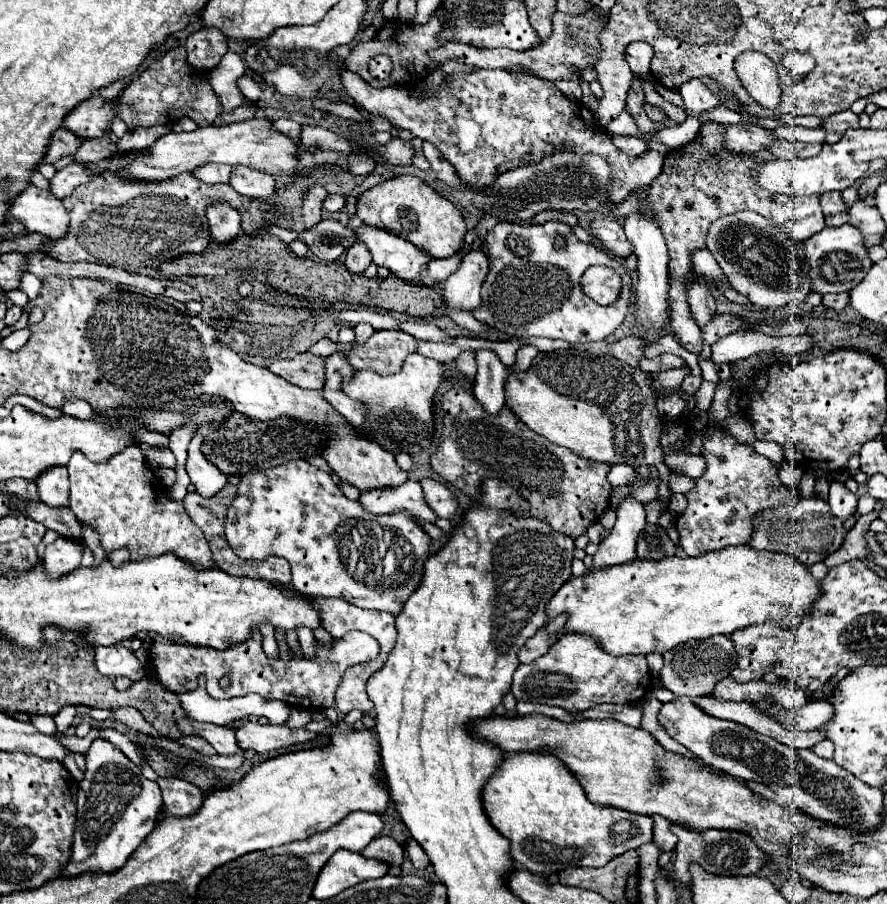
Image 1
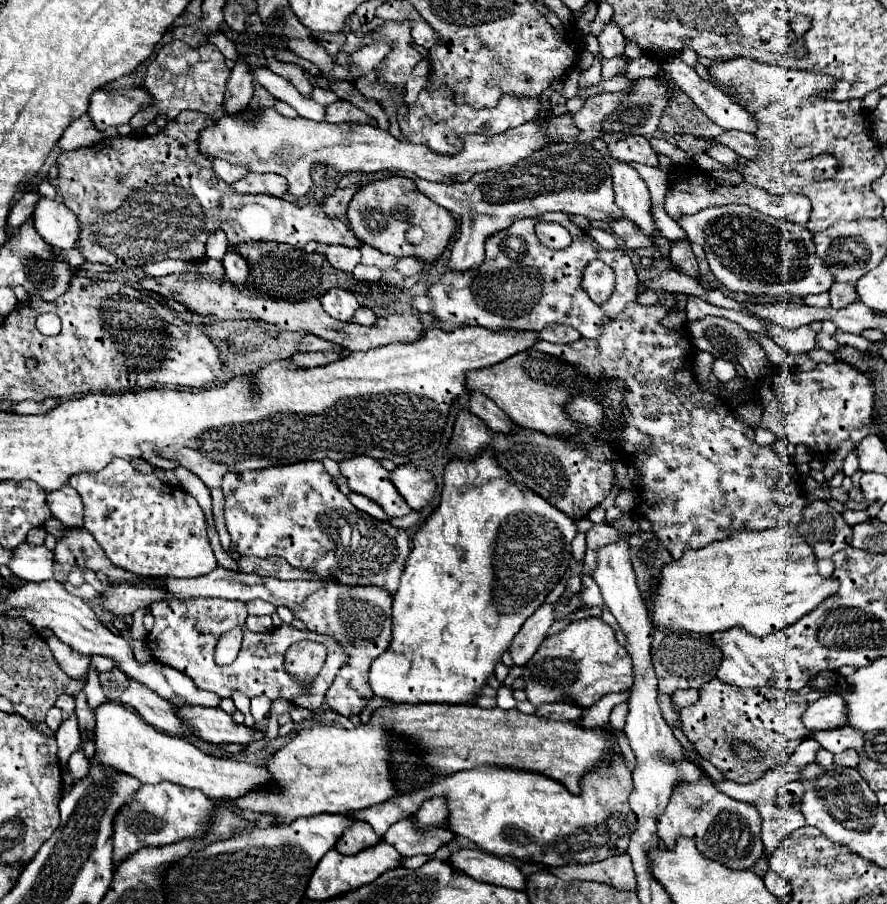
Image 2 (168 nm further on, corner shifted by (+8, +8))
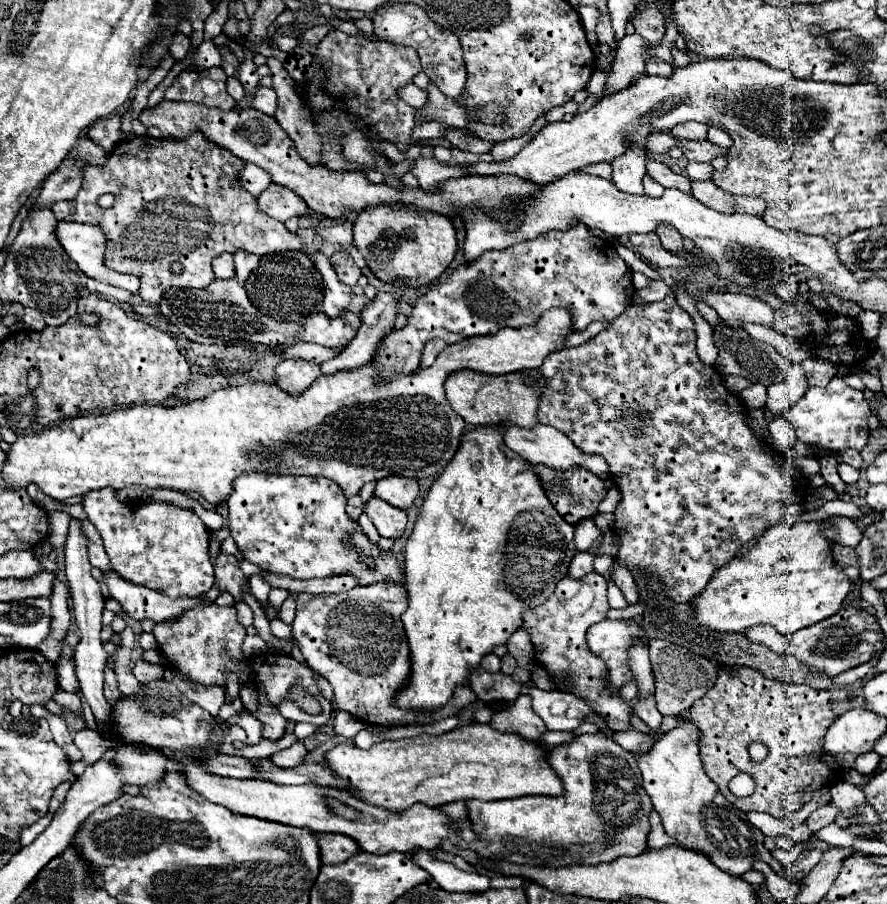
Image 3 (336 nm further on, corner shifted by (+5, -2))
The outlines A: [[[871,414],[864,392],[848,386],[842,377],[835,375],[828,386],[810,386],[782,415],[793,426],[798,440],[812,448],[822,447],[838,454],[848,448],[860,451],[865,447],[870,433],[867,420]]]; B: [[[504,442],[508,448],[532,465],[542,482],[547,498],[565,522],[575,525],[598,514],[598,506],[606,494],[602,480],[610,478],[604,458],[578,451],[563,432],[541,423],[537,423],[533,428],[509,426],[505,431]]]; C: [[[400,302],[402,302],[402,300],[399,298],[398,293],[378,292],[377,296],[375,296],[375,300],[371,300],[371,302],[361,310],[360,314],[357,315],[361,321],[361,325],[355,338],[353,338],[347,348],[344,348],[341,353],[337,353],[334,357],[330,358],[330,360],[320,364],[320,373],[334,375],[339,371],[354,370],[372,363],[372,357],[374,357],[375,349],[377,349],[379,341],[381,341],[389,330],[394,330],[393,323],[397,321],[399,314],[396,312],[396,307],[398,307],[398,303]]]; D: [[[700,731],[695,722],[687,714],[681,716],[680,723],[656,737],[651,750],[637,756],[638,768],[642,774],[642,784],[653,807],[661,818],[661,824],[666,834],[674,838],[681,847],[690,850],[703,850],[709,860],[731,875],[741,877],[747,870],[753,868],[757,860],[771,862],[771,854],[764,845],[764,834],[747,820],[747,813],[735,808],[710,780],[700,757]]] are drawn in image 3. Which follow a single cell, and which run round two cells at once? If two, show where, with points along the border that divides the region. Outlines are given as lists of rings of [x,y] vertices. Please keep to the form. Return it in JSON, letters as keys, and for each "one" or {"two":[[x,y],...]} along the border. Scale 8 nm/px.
{"A":"one","B":{"two":[[532,465],[542,464],[554,470],[580,465],[592,471],[601,481]]},"C":"one","D":"one"}

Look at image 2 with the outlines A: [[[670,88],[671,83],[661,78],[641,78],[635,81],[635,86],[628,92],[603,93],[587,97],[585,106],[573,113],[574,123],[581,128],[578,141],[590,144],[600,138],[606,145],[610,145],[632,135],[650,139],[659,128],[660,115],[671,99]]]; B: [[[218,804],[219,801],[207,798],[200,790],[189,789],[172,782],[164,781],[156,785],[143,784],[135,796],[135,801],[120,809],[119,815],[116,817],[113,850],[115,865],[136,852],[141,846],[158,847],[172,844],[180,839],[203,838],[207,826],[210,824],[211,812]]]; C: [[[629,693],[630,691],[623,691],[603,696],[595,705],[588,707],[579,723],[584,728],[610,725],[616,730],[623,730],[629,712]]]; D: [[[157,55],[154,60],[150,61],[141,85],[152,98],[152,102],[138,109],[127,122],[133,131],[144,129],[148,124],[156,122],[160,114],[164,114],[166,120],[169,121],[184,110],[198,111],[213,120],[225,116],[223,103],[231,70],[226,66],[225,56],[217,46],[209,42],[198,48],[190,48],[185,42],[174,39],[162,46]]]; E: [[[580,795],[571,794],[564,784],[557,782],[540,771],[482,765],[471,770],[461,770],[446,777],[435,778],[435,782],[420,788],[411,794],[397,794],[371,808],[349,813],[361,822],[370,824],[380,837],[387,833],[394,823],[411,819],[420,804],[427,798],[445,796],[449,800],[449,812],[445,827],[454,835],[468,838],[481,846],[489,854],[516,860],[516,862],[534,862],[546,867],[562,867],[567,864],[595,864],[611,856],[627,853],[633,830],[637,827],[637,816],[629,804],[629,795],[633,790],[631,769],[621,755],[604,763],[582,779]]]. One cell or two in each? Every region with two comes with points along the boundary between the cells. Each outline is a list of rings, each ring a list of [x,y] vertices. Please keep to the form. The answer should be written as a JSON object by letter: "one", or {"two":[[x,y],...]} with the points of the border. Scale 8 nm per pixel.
{"A":"one","B":"one","C":{"two":[[626,701],[617,703],[611,709],[608,717],[609,724]]},"D":"one","E":"one"}

